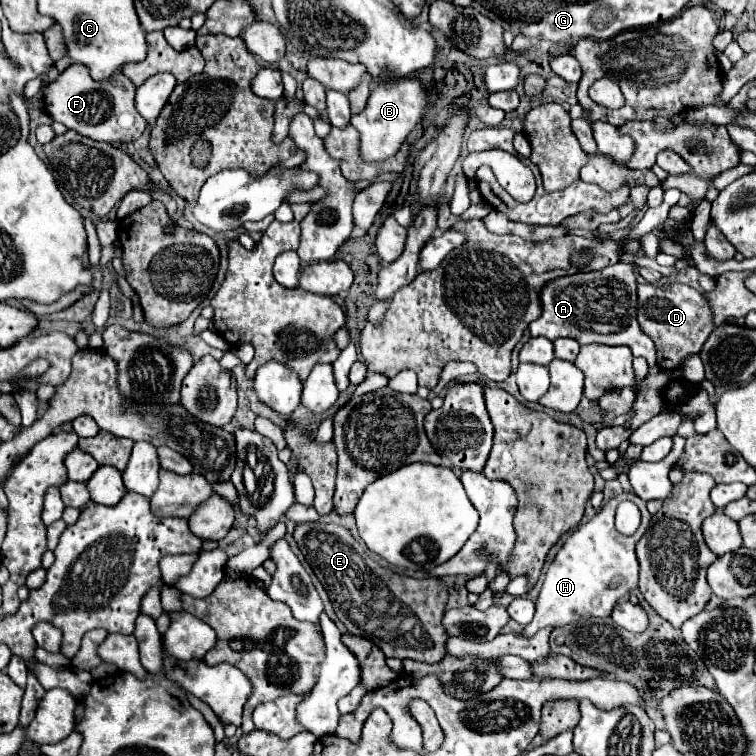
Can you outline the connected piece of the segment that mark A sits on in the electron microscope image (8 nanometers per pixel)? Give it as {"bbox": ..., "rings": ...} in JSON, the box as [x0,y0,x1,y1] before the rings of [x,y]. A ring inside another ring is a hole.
{"bbox":[529,263,655,367],"rings":[[[615,263],[601,271],[565,275],[549,281],[541,293],[541,317],[529,323],[533,337],[547,337],[555,341],[559,337],[571,337],[581,345],[603,343],[603,345],[627,345],[633,357],[645,357],[649,367],[655,365],[655,345],[641,331],[637,323],[637,273],[633,263]]]}

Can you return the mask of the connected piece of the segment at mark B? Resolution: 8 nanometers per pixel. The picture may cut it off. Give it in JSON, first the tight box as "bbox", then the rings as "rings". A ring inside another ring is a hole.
{"bbox":[351,77,431,163],"rings":[[[405,77],[399,81],[389,81],[389,83],[379,85],[371,93],[367,107],[359,115],[351,117],[351,125],[361,135],[361,143],[359,143],[361,159],[365,159],[365,163],[379,163],[379,161],[393,157],[399,151],[405,137],[409,135],[409,131],[421,121],[425,107],[429,107],[429,105],[431,105],[431,101],[429,101],[423,85],[415,77],[411,77],[411,79]]]}

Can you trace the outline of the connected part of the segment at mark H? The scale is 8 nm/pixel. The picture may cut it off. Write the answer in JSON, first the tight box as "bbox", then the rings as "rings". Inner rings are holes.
{"bbox":[519,493,651,637],"rings":[[[621,493],[613,497],[609,503],[605,503],[589,523],[579,525],[569,535],[567,543],[563,543],[557,557],[551,561],[543,587],[535,601],[535,617],[529,625],[523,627],[519,635],[533,637],[537,631],[545,627],[555,629],[555,627],[563,627],[565,623],[573,623],[581,617],[611,615],[615,601],[637,589],[639,561],[635,555],[635,545],[639,543],[641,535],[647,531],[649,521],[651,521],[651,513],[647,511],[647,503],[639,499],[635,493]],[[623,499],[631,499],[641,509],[643,515],[639,531],[631,537],[615,531],[615,509]]]}

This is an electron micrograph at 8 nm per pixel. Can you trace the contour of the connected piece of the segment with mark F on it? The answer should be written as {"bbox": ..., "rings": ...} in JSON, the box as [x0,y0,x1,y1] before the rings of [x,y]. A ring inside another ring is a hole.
{"bbox":[45,63,147,143],"rings":[[[73,63],[45,87],[45,109],[55,121],[61,121],[67,129],[75,129],[85,137],[107,143],[129,143],[137,141],[147,125],[137,113],[133,97],[135,85],[121,71],[105,83],[97,83],[87,67]]]}

